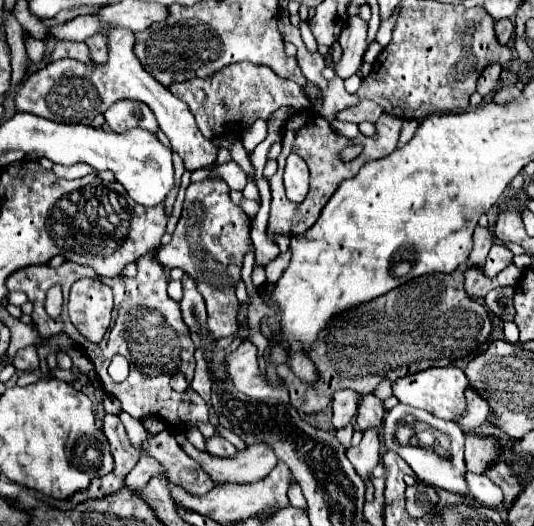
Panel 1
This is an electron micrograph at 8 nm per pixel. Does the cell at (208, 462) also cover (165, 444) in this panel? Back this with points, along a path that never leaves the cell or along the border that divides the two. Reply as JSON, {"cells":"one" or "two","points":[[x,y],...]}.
{"cells":"two","points":[[175,431],[174,436],[181,449],[185,450],[189,457],[197,461],[216,484]]}

